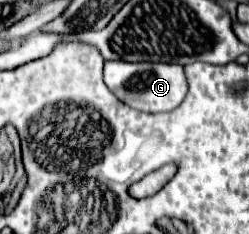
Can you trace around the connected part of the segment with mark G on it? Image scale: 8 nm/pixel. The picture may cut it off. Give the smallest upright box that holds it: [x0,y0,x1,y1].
[104,61,186,113]

